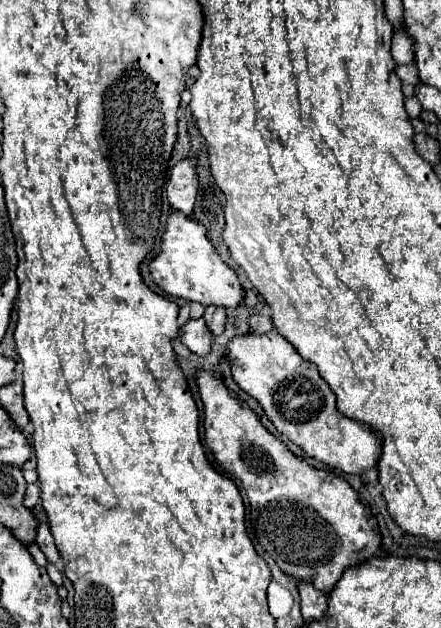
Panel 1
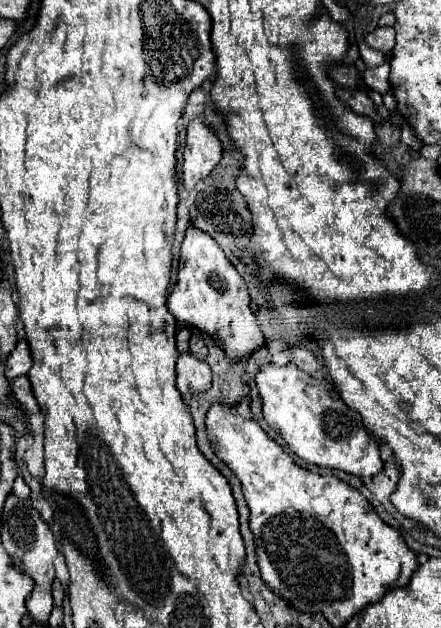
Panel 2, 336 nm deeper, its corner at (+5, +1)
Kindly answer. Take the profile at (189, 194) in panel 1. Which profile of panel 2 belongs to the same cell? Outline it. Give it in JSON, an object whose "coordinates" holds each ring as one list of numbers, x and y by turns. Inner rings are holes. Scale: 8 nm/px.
{"coordinates":[[194,118,188,124,188,138,184,148,184,164,182,164,184,188,192,190,196,182,208,178,214,166,220,162,220,158,222,158,222,142,202,118]]}

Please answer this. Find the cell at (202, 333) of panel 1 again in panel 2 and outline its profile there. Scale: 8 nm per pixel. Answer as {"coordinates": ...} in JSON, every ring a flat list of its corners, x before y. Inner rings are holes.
{"coordinates":[[184,352,176,364,176,388,190,400,194,394,208,390,212,380,212,370,204,360,194,358,190,352]]}

